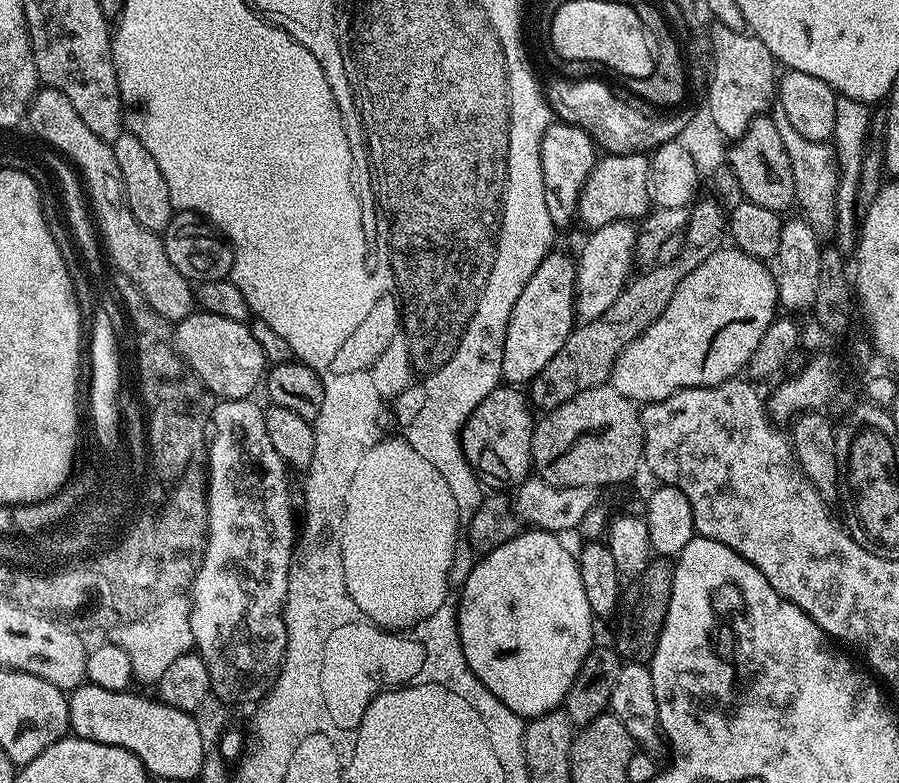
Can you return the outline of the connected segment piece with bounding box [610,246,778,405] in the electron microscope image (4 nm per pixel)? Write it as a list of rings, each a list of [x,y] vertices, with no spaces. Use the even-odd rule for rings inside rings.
[[[735,246],[719,248],[694,274],[682,278],[670,306],[618,354],[610,381],[612,388],[641,405],[670,398],[683,388],[714,388],[747,369],[762,336],[777,316],[773,269]]]

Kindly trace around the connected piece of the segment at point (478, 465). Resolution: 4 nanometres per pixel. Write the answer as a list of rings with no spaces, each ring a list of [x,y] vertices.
[[[501,386],[486,395],[466,418],[460,434],[466,462],[482,477],[483,483],[518,486],[529,479],[532,466],[533,405],[519,387]]]

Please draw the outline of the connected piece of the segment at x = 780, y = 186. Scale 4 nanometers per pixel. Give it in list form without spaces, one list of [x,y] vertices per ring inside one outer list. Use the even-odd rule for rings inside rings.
[[[765,114],[750,122],[746,134],[739,136],[727,149],[726,163],[738,177],[745,200],[779,213],[793,207],[796,198],[794,170],[790,166],[790,154],[786,154],[786,146],[782,146],[782,134],[778,134],[778,126],[771,115]]]

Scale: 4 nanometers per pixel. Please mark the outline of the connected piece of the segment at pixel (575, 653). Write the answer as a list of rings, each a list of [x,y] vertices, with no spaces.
[[[521,531],[493,552],[481,555],[458,593],[456,629],[470,670],[502,706],[522,718],[557,711],[570,686],[574,686],[586,654],[594,647],[594,617],[582,586],[580,566],[577,557],[573,553],[571,556],[560,540],[563,539],[554,532]]]

